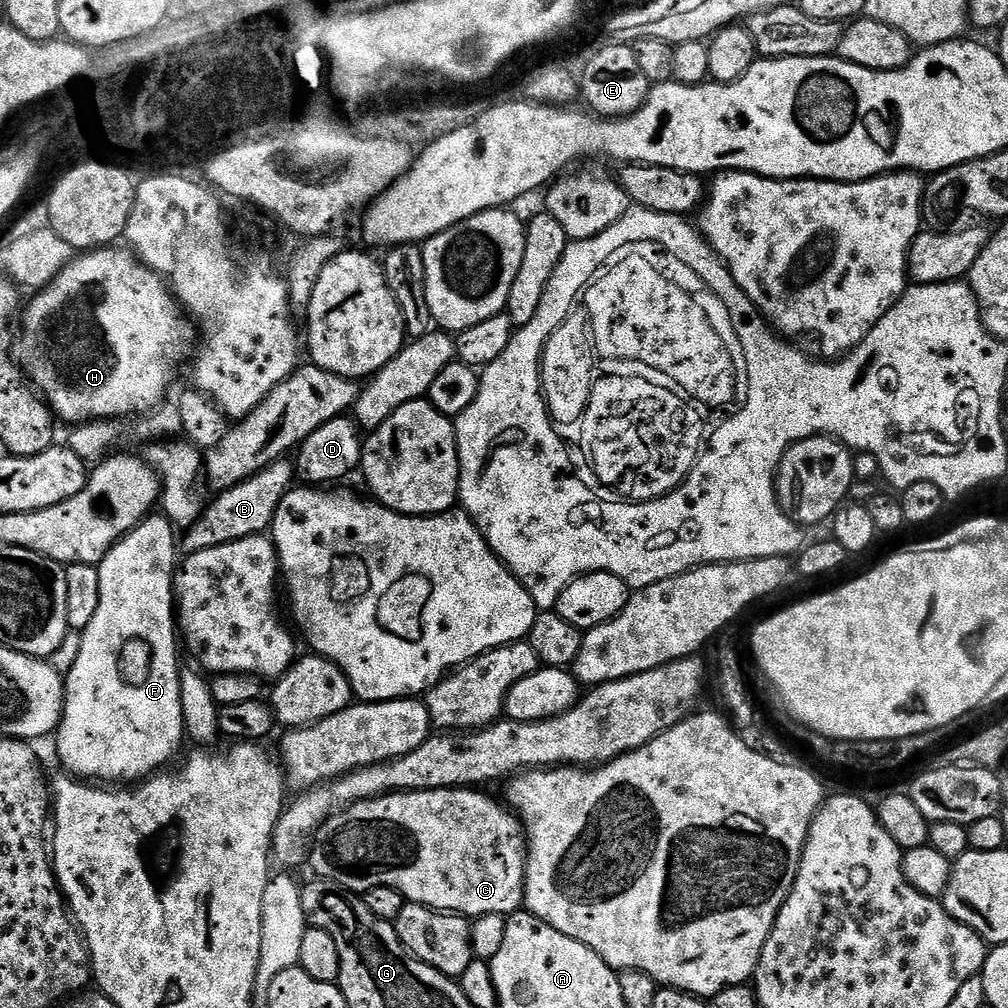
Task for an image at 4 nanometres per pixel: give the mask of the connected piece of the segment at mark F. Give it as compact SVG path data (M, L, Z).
M152 514L131 528L98 565L98 610L90 626L86 626L81 636L81 649L77 660L64 676L64 709L60 715L60 725L54 733L56 756L65 773L85 782L140 782L145 778L167 769L173 763L180 743L185 743L186 733L182 718L180 701L180 674L182 664L176 661L176 644L178 648L178 624L174 617L174 575L178 567L178 532L173 521L163 514Z

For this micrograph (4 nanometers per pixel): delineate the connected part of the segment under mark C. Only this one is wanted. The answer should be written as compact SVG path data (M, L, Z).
M469 786L467 788L431 788L425 792L389 792L386 796L375 796L372 800L359 800L356 804L349 804L348 807L340 809L340 811L329 816L327 820L324 821L320 826L320 831L316 833L315 841L312 845L312 850L310 853L310 868L313 868L315 875L317 877L323 878L325 880L333 880L338 882L342 886L346 886L350 891L357 894L363 894L368 892L374 886L394 886L394 890L398 890L404 895L405 901L411 902L413 904L425 904L428 908L435 908L438 912L455 912L458 916L466 916L469 918L477 918L484 915L500 915L505 918L512 915L513 912L517 911L523 905L524 902L524 871L528 865L528 841L526 839L526 833L524 831L524 826L520 822L520 817L512 811L511 808L505 806L503 803L500 804L492 796L487 796L487 791L477 790L475 787Z

